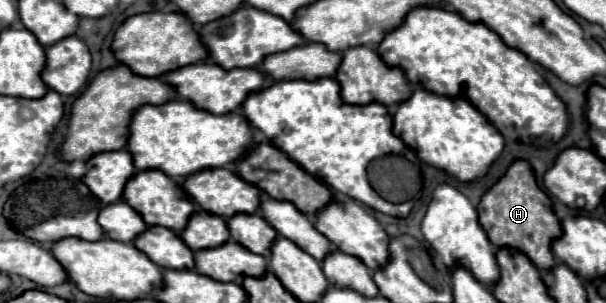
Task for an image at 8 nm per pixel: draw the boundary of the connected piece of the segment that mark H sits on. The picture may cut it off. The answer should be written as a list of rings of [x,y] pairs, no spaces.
[[[517,159],[509,165],[507,173],[481,197],[481,201],[477,205],[477,213],[479,213],[479,223],[483,225],[487,237],[493,245],[497,245],[497,247],[515,247],[521,253],[525,253],[539,269],[551,269],[551,265],[555,263],[555,257],[551,253],[551,241],[561,235],[561,225],[559,225],[559,219],[553,213],[551,199],[537,187],[535,175],[533,175],[531,165],[527,161]]]

